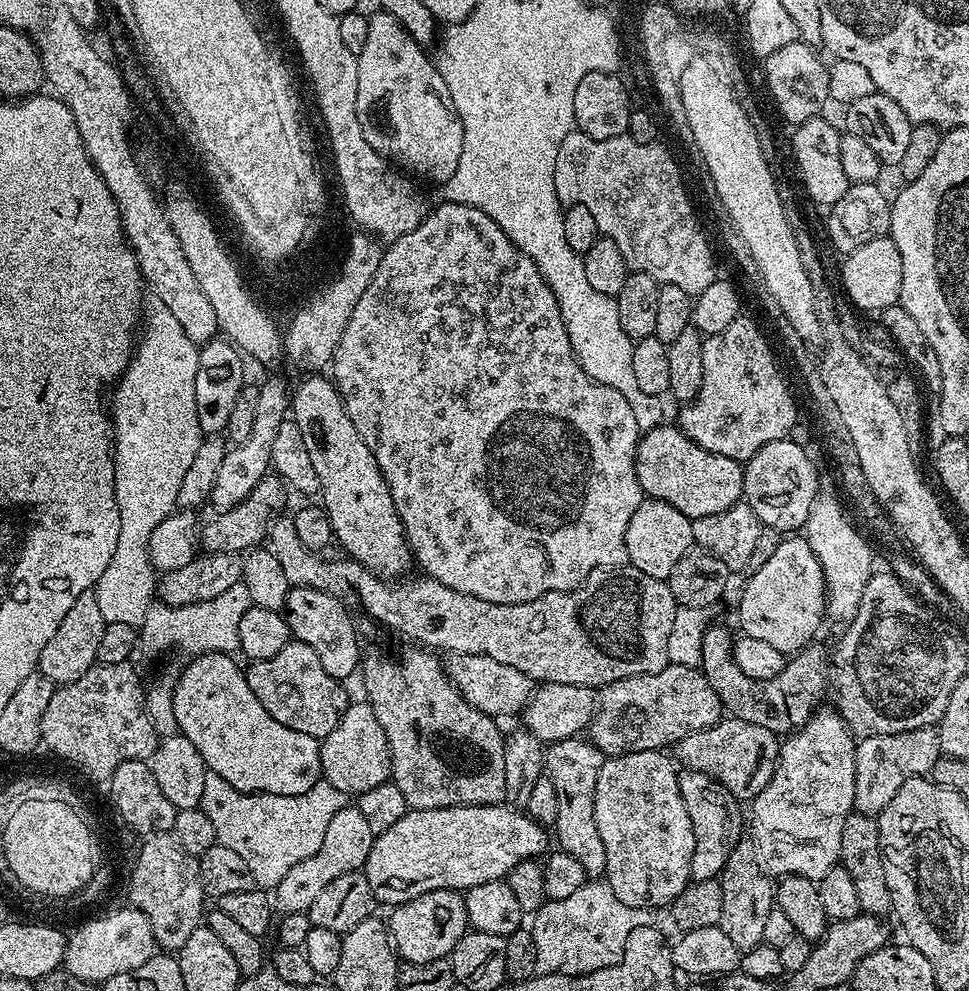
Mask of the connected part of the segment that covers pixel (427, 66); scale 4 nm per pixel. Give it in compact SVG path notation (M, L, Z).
M387 14L372 16L368 21L370 34L366 38L366 50L357 56L358 82L356 83L356 117L362 130L362 138L374 146L379 156L399 166L405 173L417 172L428 180L449 180L458 170L458 158L462 158L464 127L454 110L454 98L442 82L442 74L427 56L425 49L417 44L408 31L395 18Z

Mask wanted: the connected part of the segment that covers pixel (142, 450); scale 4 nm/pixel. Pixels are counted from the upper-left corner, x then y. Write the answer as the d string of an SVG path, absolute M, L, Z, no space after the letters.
M157 303L142 316L142 331L138 336L132 359L120 379L110 392L110 427L112 430L112 466L114 472L114 494L118 502L118 544L110 554L110 564L102 570L94 589L96 605L105 624L123 622L139 629L148 609L154 603L157 573L148 557L148 539L154 526L171 516L178 496L177 484L182 482L186 469L194 462L202 433L198 426L198 414L194 410L194 374L198 374L198 345L178 326L178 318Z

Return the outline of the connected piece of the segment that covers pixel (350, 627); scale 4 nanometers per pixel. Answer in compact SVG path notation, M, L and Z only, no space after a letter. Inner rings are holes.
M289 587L288 603L282 609L293 637L310 646L310 650L318 654L326 674L341 682L347 681L347 676L352 676L355 672L357 675L362 664L362 651L360 652L360 640L356 637L356 624L352 621L348 608L349 605L345 601L322 590Z

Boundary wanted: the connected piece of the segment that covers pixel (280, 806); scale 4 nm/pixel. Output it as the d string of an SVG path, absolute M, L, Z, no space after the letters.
M208 771L206 786L202 790L201 810L210 818L214 826L214 834L222 846L230 846L250 866L250 874L254 874L257 885L265 890L275 889L282 878L298 862L306 862L326 838L326 826L330 826L330 818L338 814L338 810L349 807L349 793L330 786L330 782L320 779L306 794L266 794L265 792L239 792L226 782L226 778L218 778L218 774Z

